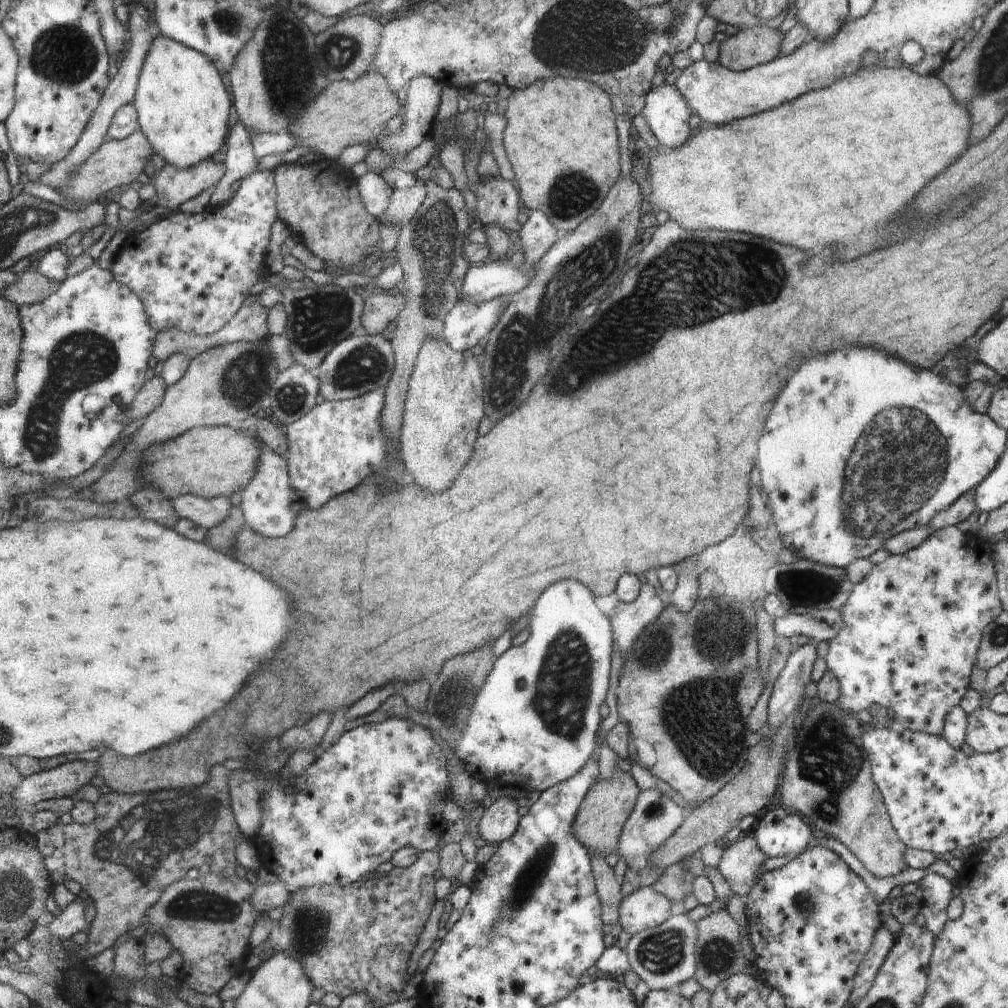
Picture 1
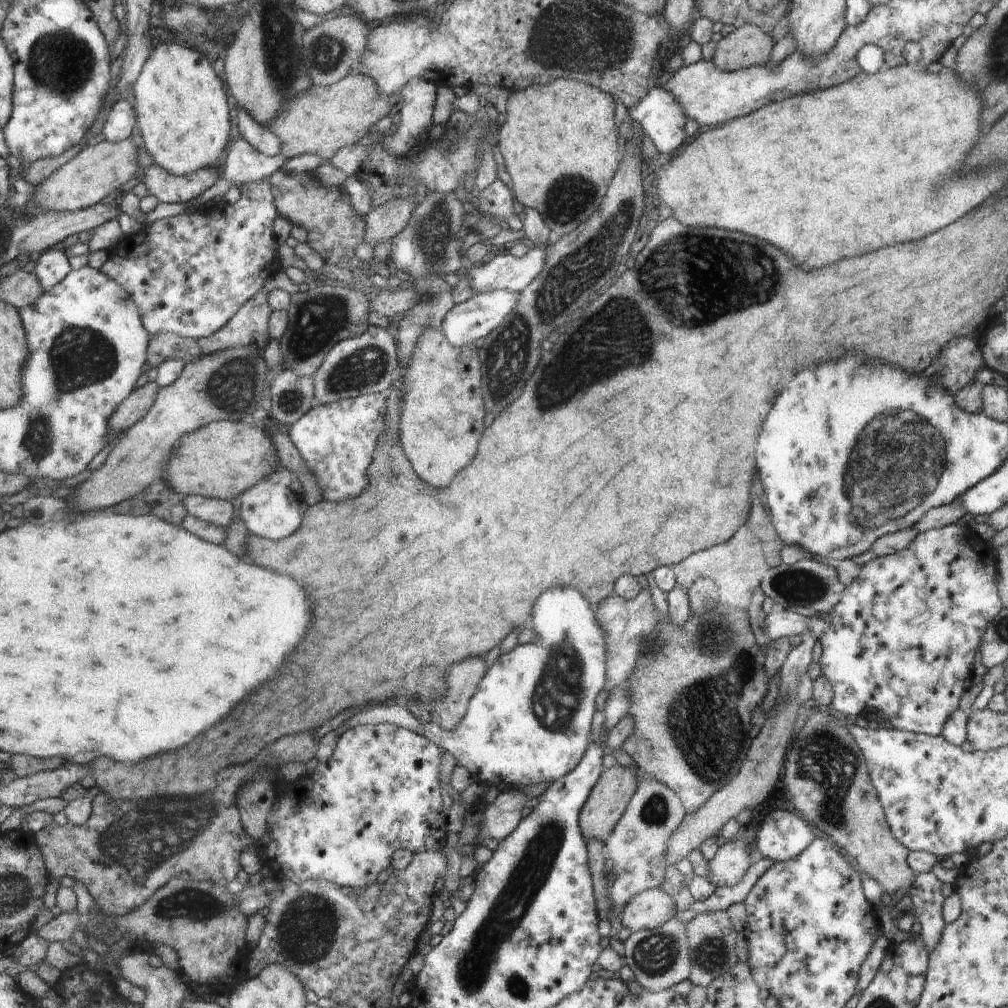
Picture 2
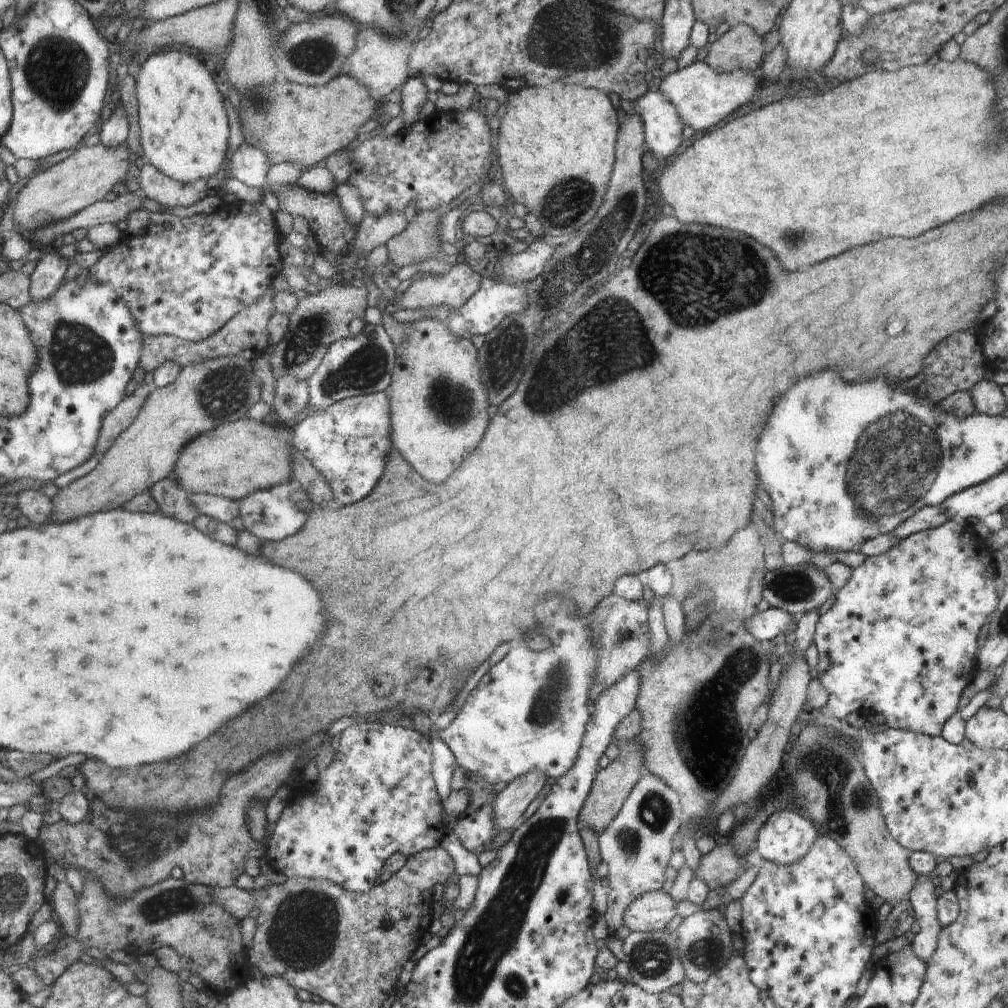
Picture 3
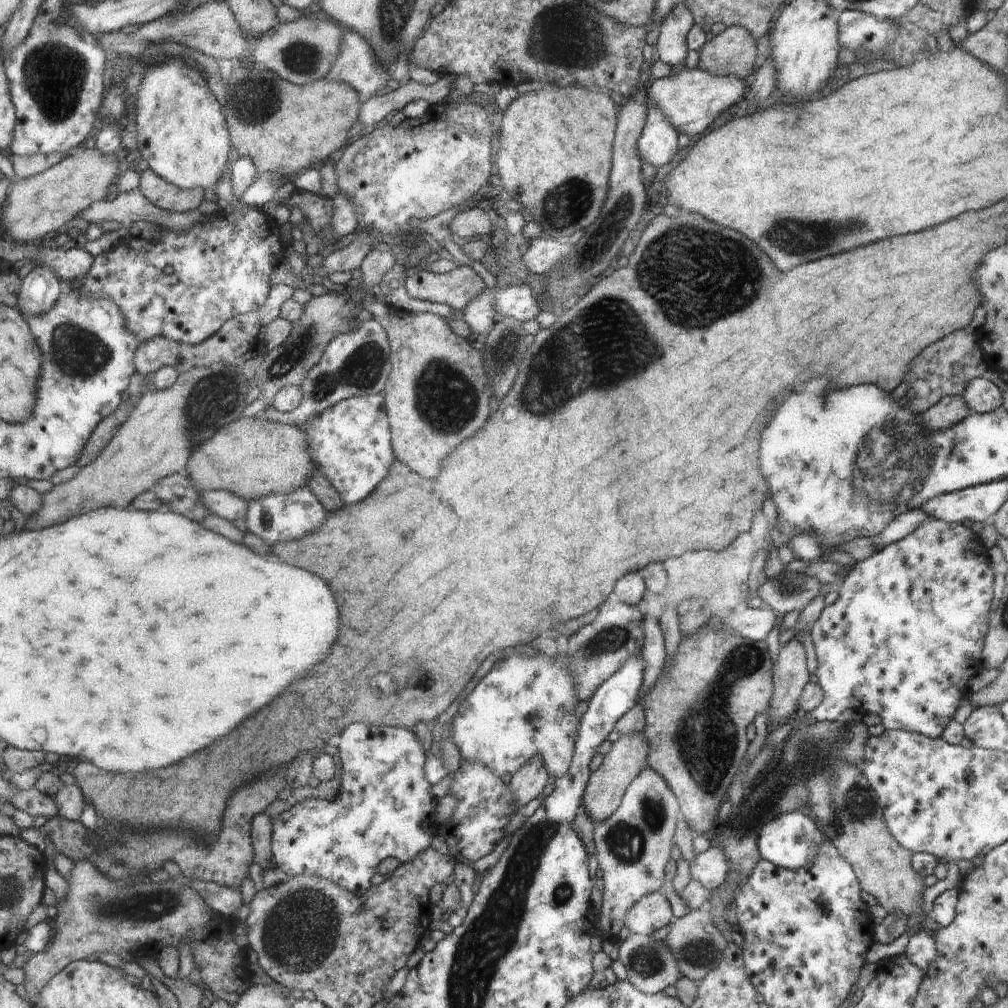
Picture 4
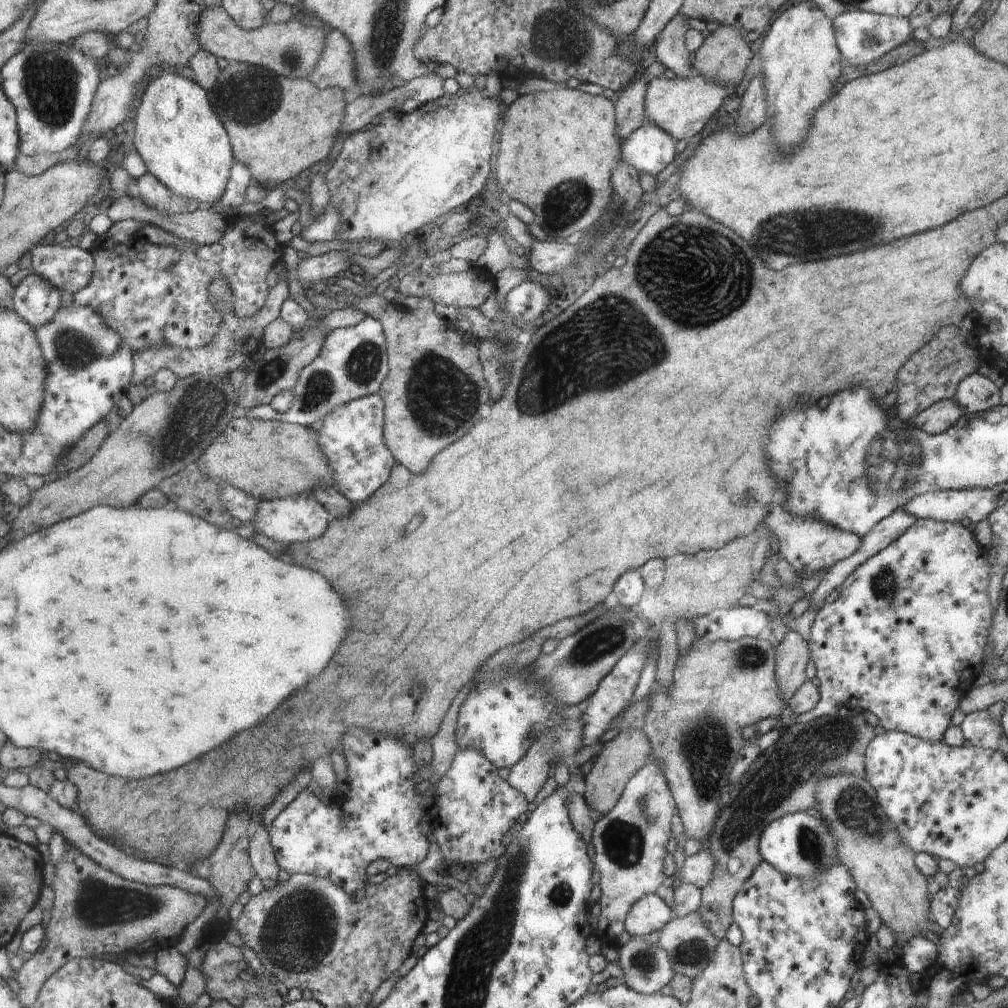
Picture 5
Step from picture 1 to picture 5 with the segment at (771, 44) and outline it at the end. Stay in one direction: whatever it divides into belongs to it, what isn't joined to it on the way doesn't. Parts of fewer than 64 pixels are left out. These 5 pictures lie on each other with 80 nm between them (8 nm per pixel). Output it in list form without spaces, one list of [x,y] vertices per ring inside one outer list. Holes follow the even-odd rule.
[[[720,25],[695,52],[694,70],[704,78],[736,87],[752,58],[744,37],[733,26]]]

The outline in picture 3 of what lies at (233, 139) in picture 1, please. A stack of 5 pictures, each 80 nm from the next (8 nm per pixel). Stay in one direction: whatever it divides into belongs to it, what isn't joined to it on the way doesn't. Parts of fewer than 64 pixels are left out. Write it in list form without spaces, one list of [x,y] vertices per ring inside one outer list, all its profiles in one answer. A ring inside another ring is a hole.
[[[244,142],[233,154],[231,162],[236,180],[246,186],[262,187],[267,182],[271,160],[262,149]]]

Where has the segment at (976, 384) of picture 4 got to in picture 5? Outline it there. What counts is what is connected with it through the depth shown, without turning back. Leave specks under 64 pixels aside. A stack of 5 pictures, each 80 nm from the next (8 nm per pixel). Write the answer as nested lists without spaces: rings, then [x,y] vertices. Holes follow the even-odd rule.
[[[979,373],[967,376],[960,381],[953,399],[964,415],[984,413],[1001,404],[1001,390],[994,382]]]

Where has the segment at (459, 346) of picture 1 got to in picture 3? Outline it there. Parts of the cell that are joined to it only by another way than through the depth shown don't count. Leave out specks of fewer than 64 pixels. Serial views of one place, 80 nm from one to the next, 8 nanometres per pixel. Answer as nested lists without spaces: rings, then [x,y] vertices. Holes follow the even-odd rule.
[[[506,283],[486,285],[478,289],[459,309],[447,316],[447,327],[459,338],[482,336],[496,328],[502,319],[511,314],[518,314],[525,309],[527,298],[524,288]]]

